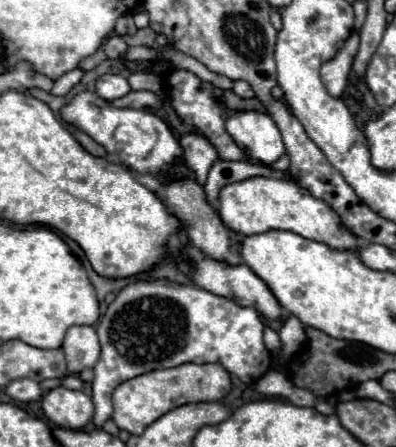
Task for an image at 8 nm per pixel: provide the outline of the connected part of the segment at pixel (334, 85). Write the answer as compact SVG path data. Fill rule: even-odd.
M352 34L344 48L332 58L328 60L326 64L322 64L322 70L320 70L320 78L326 86L326 90L332 94L332 96L342 96L346 86L348 86L348 76L350 76L350 68L352 68L352 60L350 56L356 56L358 52L358 34Z

